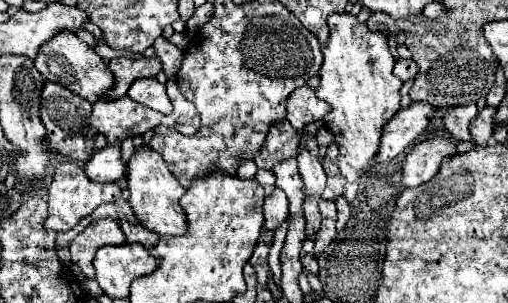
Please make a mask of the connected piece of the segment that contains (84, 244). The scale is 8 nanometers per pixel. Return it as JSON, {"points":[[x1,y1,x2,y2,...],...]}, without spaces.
{"points":[[96,219,92,221,70,245,72,261,82,269,86,277,94,277,94,255,104,245,122,245,126,243,120,223,114,219]]}

